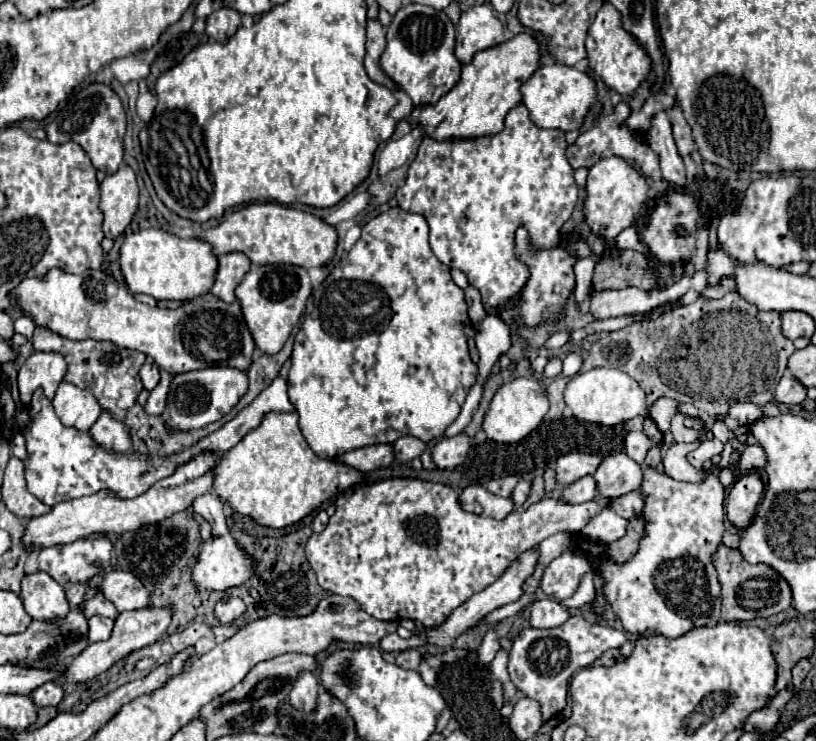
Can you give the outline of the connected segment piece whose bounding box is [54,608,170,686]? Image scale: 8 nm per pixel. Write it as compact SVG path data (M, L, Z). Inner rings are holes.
M142 608L142 610L134 610L134 612L122 612L122 614L116 618L114 632L112 632L110 640L90 644L82 654L78 654L78 656L66 666L66 670L62 672L62 676L56 678L54 682L56 682L58 686L62 686L62 684L88 682L88 680L96 678L98 674L110 670L116 662L124 660L130 652L140 650L140 648L144 648L144 646L150 646L150 644L154 644L158 638L162 638L162 634L166 632L168 624L170 624L170 610L166 610L166 608L162 608L162 610L156 610L156 608Z

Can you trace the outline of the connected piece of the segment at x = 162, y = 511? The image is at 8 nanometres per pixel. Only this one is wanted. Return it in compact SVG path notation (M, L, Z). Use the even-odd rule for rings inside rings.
M200 454L196 456L192 462L180 466L170 478L162 478L158 480L146 494L136 496L132 500L116 500L110 492L98 492L86 498L78 498L78 500L70 500L70 502L62 502L52 506L52 510L44 516L38 518L30 518L26 522L24 534L22 534L22 546L30 552L38 552L40 548L46 546L62 546L62 544L70 544L74 540L80 538L88 538L94 534L124 534L128 530L138 530L140 526L146 524L154 524L160 522L176 512L186 510L192 500L208 490L212 490L212 466L216 464L218 454Z

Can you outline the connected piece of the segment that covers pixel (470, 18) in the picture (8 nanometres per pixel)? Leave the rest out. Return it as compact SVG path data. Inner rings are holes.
M486 4L472 6L462 12L456 28L454 54L462 64L468 64L476 52L498 46L504 42L504 26L494 10Z

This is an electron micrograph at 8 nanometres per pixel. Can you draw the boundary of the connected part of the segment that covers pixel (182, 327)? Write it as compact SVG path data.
M54 268L44 278L26 278L20 282L12 290L12 298L16 308L28 314L38 328L52 330L70 340L96 338L98 342L108 340L120 348L140 350L172 376L212 366L246 370L254 352L254 340L244 324L240 304L226 304L210 294L202 294L174 310L152 308L138 302L122 282L102 270L68 274Z

